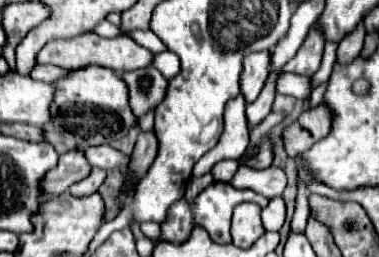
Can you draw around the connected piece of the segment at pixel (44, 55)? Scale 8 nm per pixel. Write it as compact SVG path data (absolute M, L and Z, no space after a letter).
M95 32L79 34L79 36L69 38L69 40L51 40L37 54L37 62L39 64L55 64L55 66L61 66L65 70L73 70L73 68L83 68L83 66L89 66L89 64L97 64L97 66L113 68L119 74L121 72L127 72L127 70L147 68L147 66L151 66L151 60L153 60L153 54L149 50L141 48L139 44L135 44L131 38L127 38L127 36L101 38Z

